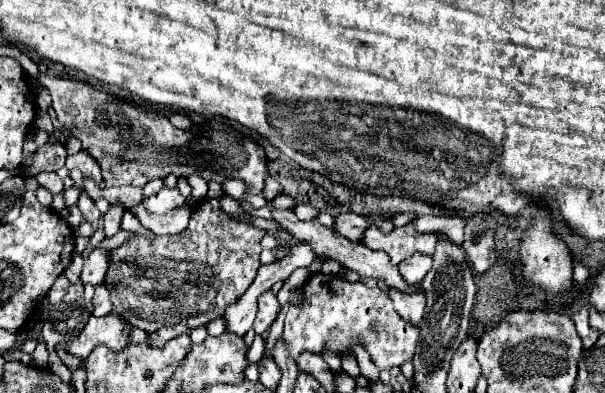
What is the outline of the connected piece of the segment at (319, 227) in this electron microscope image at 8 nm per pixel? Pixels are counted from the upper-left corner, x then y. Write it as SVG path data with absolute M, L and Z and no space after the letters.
M272 209L272 219L278 221L288 233L292 233L298 241L308 241L312 243L312 249L320 255L326 255L328 259L336 259L340 261L344 267L356 271L358 275L362 277L374 277L374 279L382 279L388 287L396 287L396 289L402 289L402 291L416 291L418 285L404 285L404 281L400 279L400 273L398 273L398 267L390 263L388 255L384 255L384 251L372 251L368 247L364 247L362 243L352 243L348 239L344 239L342 235L336 235L334 231L330 231L328 227L324 227L320 221L312 219L312 221L300 221L292 209Z

